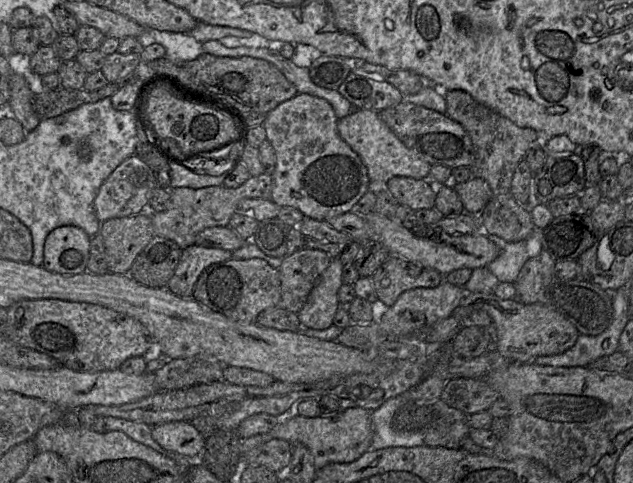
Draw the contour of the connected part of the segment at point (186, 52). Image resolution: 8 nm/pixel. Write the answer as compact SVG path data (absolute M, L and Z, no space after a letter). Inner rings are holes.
M146 29L140 36L135 37L145 48L158 43L166 49L165 58L173 63L191 61L203 54L202 43L189 33L176 33Z

